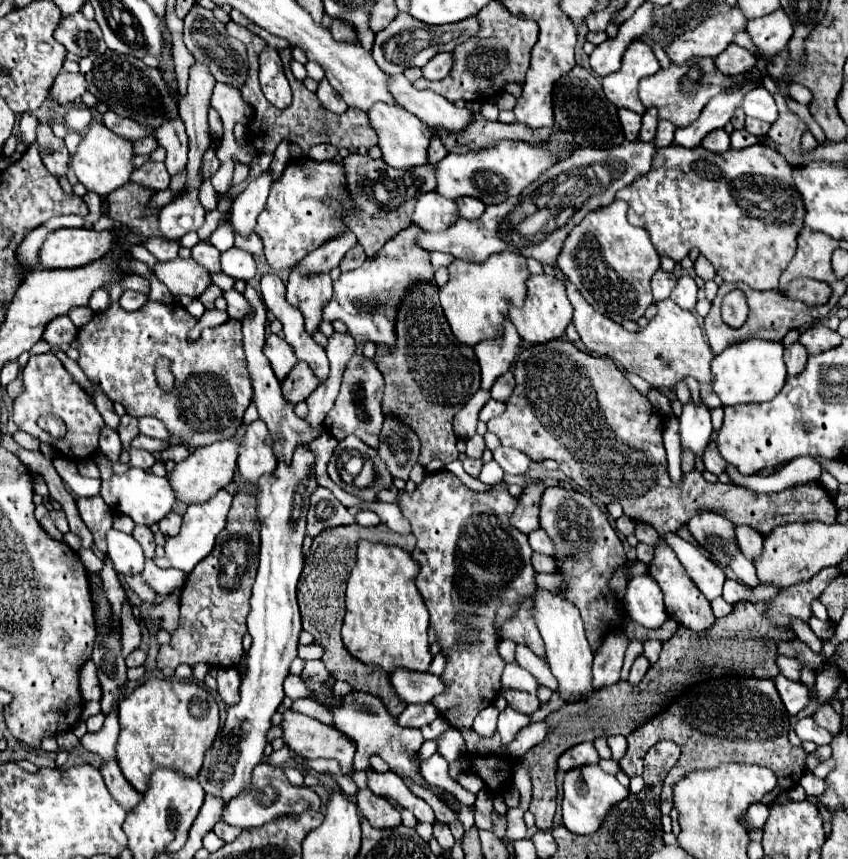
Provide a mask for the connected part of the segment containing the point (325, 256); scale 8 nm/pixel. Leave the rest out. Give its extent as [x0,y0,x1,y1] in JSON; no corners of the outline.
[299,229,357,271]

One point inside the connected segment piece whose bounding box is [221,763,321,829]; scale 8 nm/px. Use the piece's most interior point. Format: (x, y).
(270, 795)

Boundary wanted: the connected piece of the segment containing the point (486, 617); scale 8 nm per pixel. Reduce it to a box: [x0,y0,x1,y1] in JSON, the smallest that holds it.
[397,469,535,729]

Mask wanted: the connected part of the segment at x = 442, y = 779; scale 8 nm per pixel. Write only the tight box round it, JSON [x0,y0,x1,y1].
[421,753,475,807]

